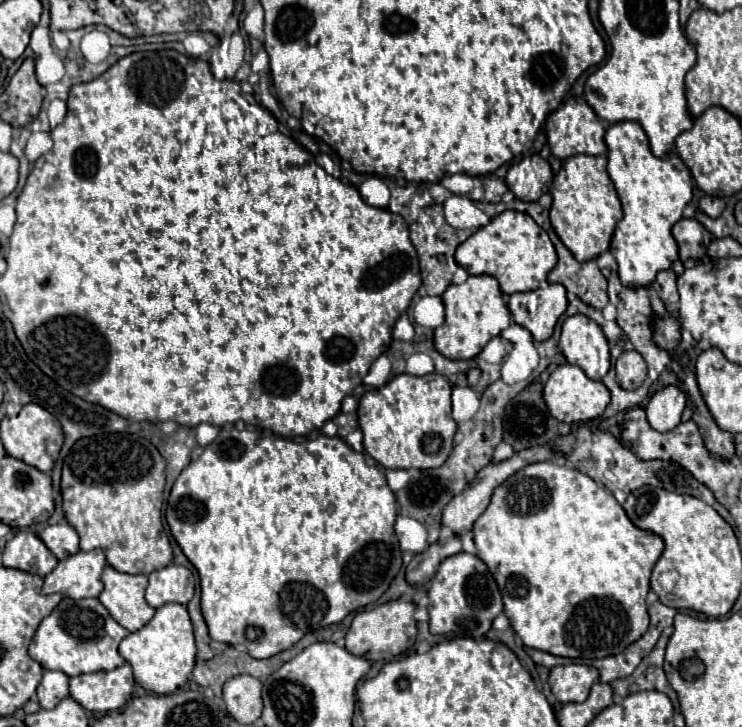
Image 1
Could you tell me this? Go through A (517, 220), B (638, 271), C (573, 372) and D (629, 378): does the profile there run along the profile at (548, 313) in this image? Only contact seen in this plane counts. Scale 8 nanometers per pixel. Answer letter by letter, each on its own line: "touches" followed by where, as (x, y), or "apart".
A: touches (526, 291)
B: apart
C: apart
D: apart

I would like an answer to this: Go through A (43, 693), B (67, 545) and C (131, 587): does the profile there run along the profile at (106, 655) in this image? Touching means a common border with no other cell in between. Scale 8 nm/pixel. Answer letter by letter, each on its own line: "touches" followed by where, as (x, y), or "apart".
A: touches (57, 670)
B: apart
C: touches (111, 616)

